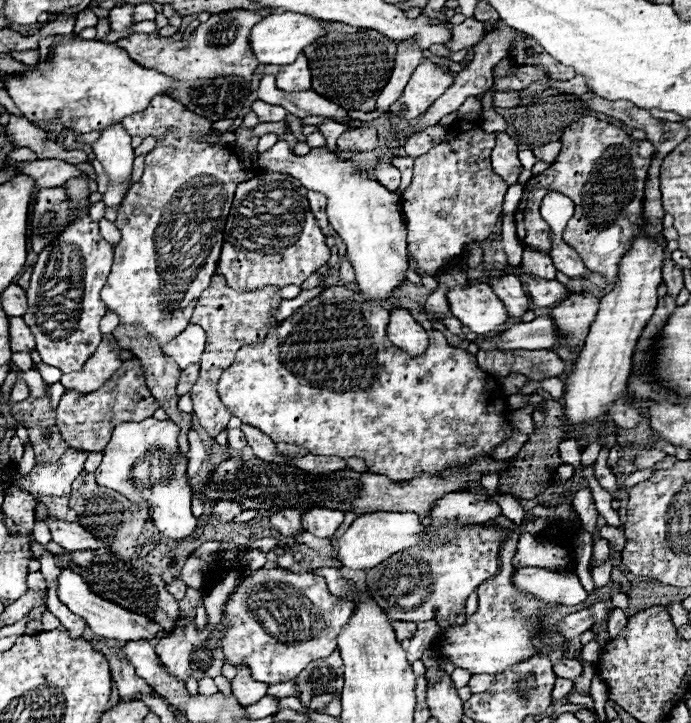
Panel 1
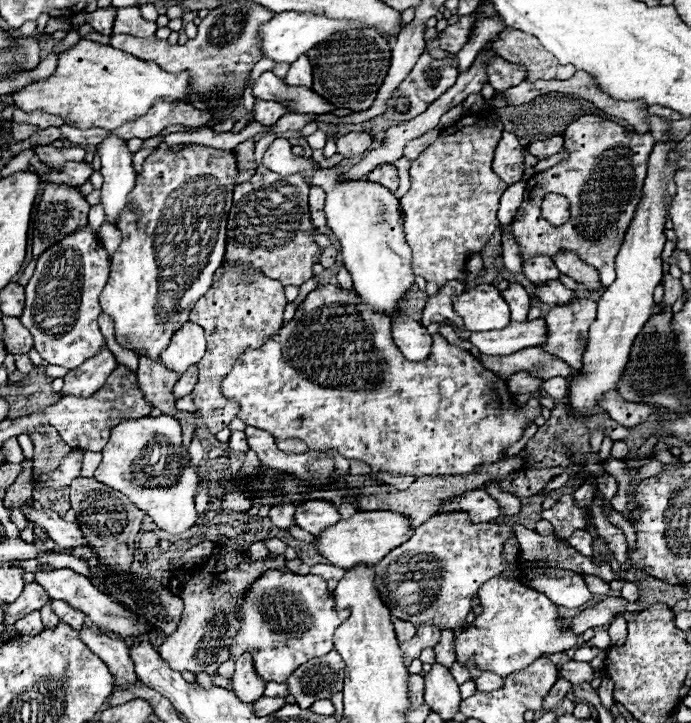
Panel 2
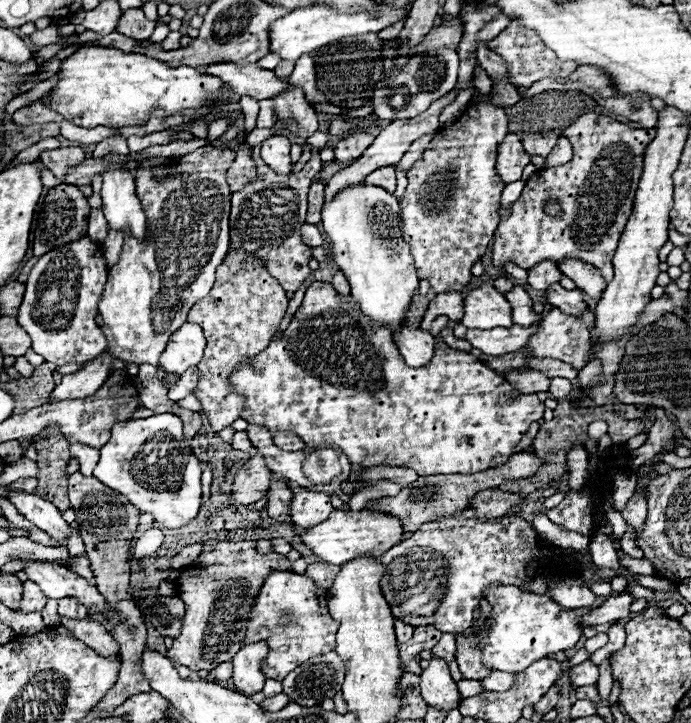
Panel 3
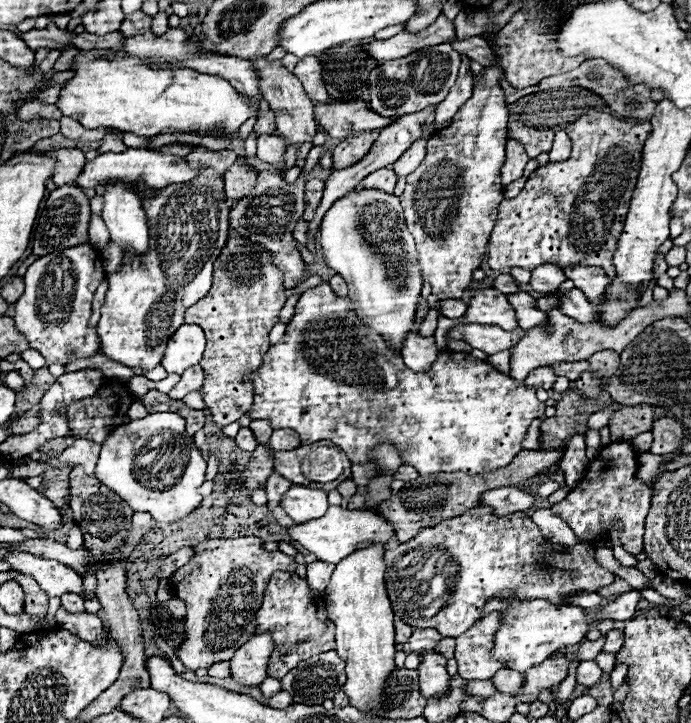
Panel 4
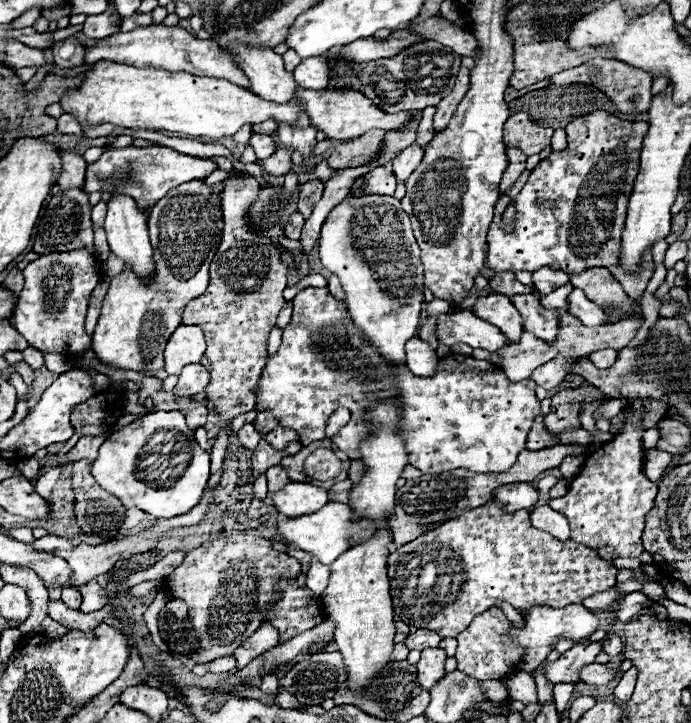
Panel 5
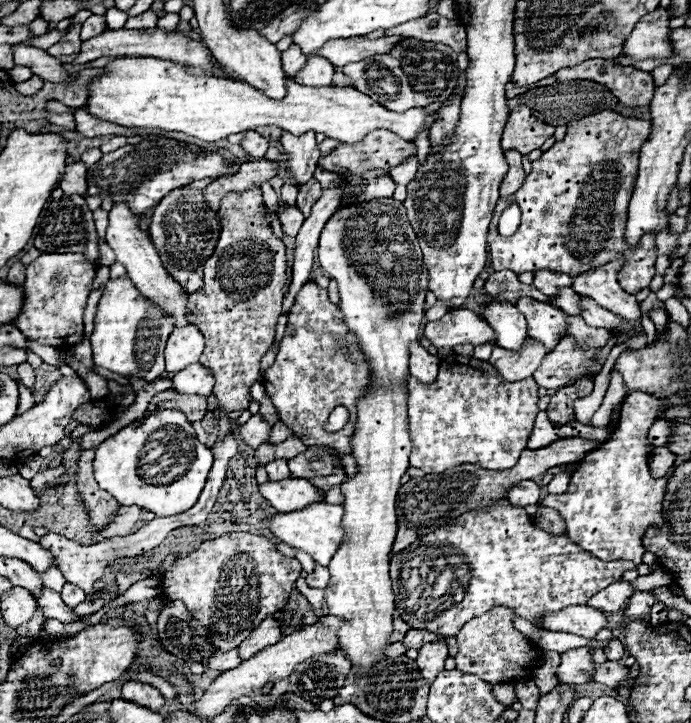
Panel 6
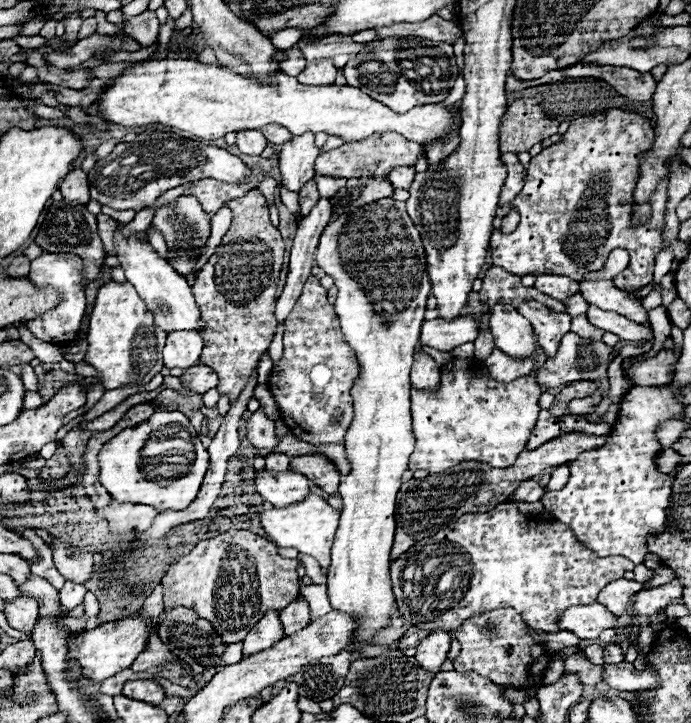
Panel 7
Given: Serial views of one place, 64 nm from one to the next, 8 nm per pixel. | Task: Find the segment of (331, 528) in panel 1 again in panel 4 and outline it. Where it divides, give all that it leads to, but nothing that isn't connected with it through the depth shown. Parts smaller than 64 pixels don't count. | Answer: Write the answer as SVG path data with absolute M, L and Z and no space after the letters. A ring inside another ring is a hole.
M290 486L282 500L282 508L294 520L294 524L304 524L324 516L328 506L328 494L324 490L312 490L306 486Z

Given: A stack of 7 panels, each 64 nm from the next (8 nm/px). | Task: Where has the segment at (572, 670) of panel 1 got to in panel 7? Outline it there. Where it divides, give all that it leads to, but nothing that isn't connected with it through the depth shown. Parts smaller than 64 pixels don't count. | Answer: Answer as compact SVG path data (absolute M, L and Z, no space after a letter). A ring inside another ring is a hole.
M628 662L624 664L602 664L604 666L604 678L610 688L624 690L624 692L638 692L638 690L652 690L658 682L656 674L652 670L634 670Z

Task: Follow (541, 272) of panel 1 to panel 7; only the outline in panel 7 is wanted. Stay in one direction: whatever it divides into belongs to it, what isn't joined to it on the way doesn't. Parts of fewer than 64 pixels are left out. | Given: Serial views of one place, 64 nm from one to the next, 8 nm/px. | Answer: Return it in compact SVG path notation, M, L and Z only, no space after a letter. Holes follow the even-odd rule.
M540 274L536 276L536 284L542 294L548 294L556 300L566 300L572 294L578 294L578 282L570 280L568 276L552 276L552 274Z

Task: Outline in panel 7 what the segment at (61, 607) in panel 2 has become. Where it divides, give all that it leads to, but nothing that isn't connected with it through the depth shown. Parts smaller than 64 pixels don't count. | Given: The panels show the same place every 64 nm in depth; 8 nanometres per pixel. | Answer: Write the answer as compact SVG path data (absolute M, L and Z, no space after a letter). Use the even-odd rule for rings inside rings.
M66 582L64 588L60 590L60 602L66 606L66 608L74 608L78 604L84 602L84 594L86 594L86 588L80 586L80 584L72 584L72 582Z

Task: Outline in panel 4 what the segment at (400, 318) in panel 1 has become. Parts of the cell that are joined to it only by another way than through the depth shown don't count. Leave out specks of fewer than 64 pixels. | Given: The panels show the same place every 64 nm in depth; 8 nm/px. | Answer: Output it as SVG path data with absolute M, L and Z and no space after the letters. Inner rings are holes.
M410 332L402 346L404 364L416 372L424 372L432 366L438 356L438 348L434 336L420 336L418 332Z

